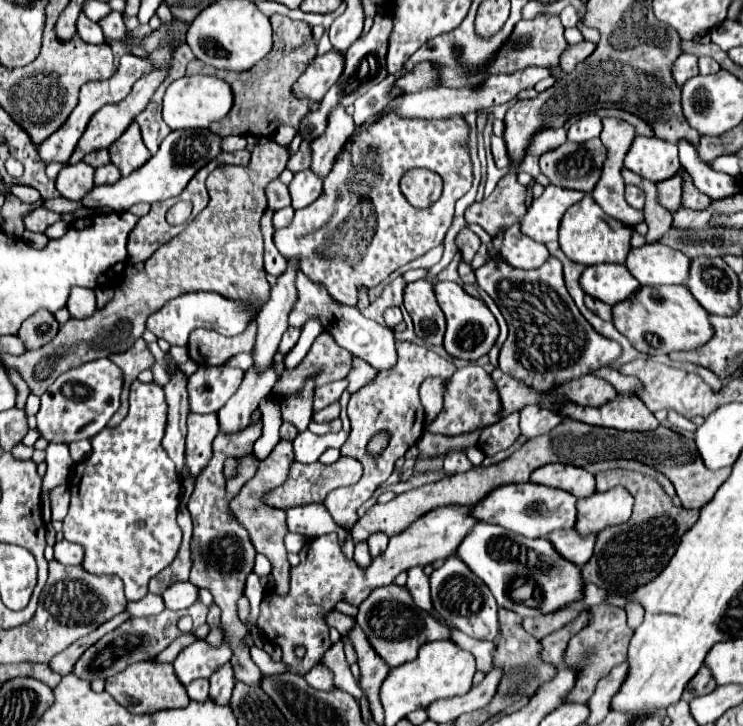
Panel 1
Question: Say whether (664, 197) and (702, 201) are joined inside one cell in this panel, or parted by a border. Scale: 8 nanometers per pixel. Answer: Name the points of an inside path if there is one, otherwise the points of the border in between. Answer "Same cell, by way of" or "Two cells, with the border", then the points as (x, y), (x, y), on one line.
Two cells, with the border (678, 173), (680, 174), (680, 177), (683, 179), (683, 187), (680, 201), (681, 208)

